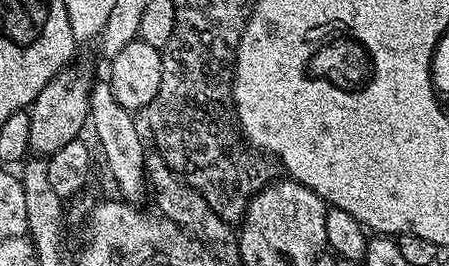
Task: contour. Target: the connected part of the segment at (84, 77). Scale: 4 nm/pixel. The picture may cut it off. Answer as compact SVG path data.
M67 66L58 72L40 90L40 94L35 98L34 103L30 105L30 121L32 122L32 138L30 139L30 151L37 154L39 152L42 158L48 158L56 150L68 146L68 142L79 139L83 135L82 127L87 127L91 119L90 114L90 89L92 79L90 72L86 68L74 68Z

